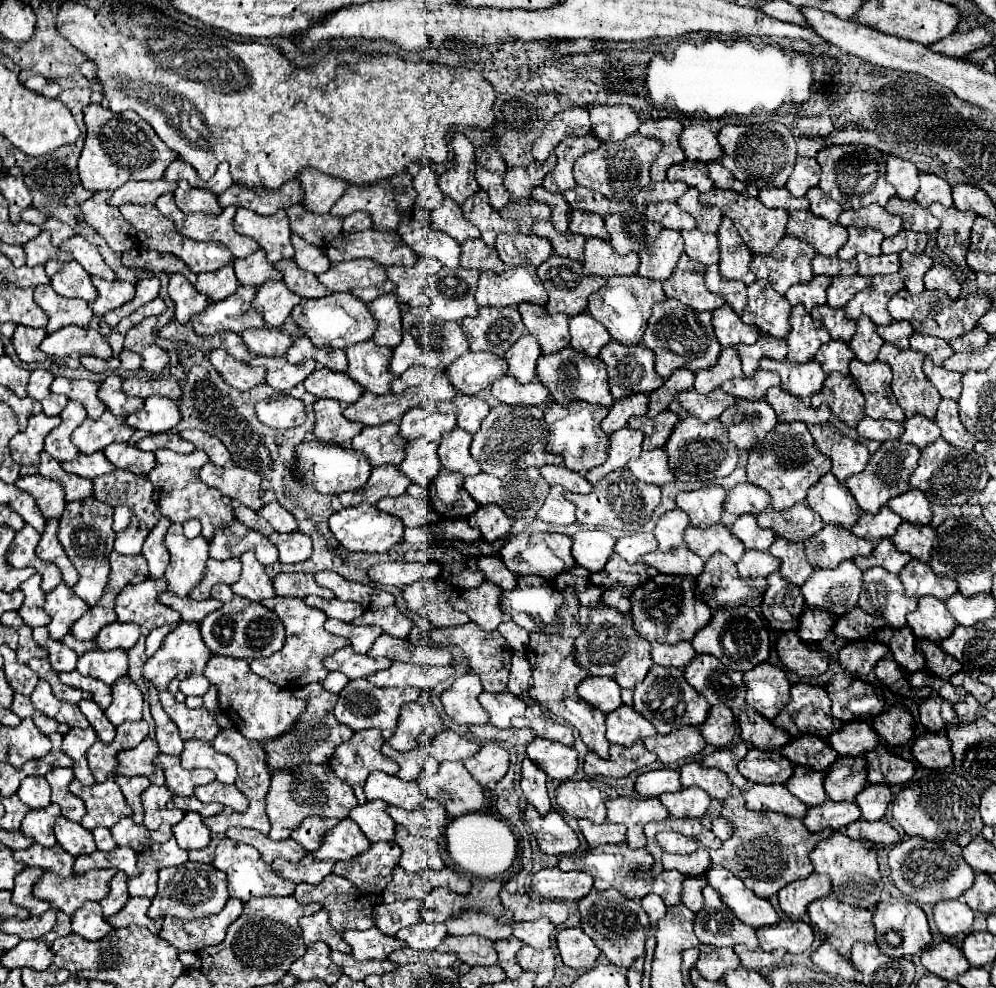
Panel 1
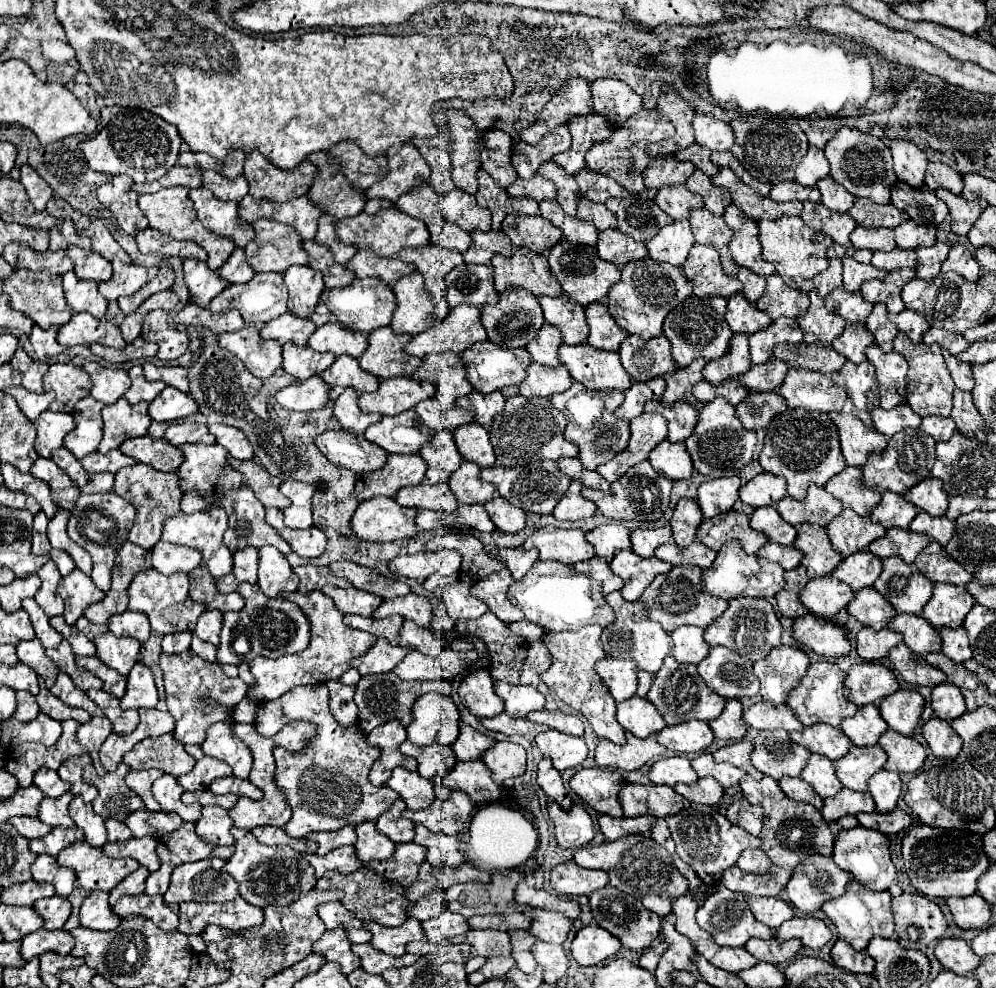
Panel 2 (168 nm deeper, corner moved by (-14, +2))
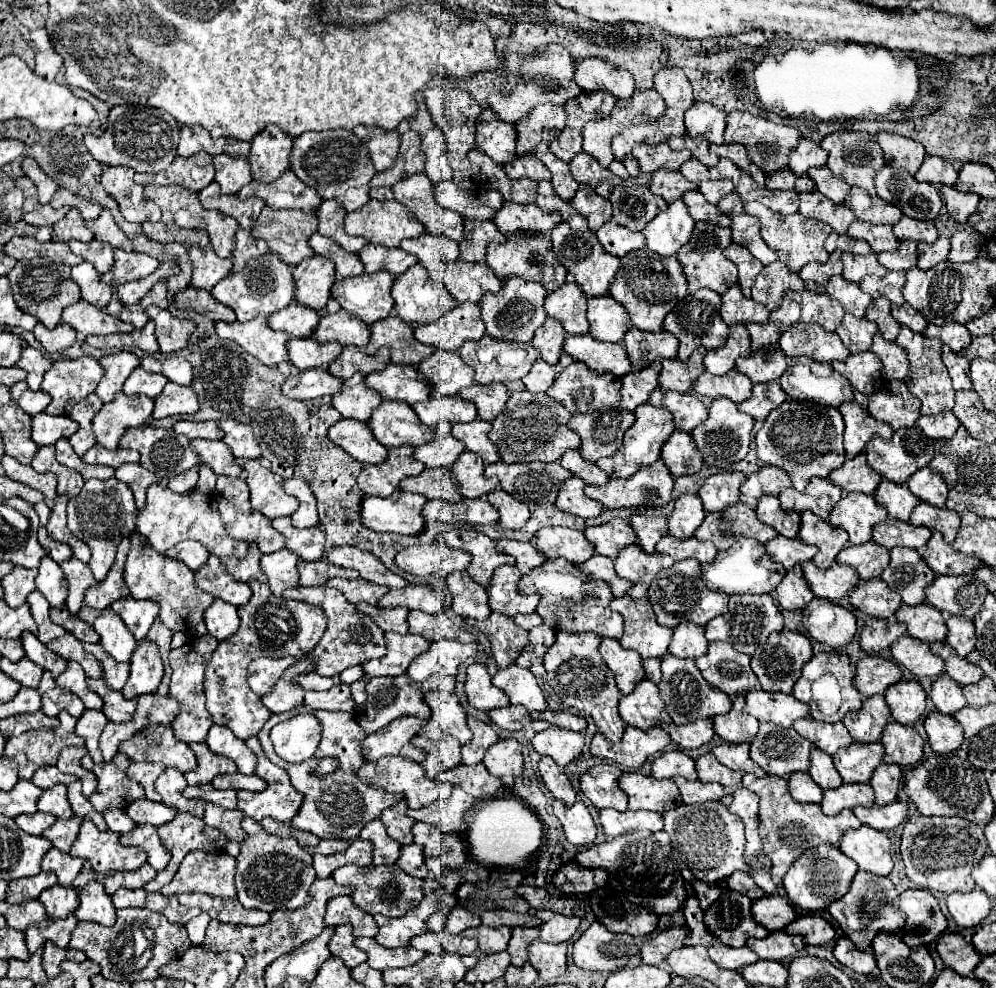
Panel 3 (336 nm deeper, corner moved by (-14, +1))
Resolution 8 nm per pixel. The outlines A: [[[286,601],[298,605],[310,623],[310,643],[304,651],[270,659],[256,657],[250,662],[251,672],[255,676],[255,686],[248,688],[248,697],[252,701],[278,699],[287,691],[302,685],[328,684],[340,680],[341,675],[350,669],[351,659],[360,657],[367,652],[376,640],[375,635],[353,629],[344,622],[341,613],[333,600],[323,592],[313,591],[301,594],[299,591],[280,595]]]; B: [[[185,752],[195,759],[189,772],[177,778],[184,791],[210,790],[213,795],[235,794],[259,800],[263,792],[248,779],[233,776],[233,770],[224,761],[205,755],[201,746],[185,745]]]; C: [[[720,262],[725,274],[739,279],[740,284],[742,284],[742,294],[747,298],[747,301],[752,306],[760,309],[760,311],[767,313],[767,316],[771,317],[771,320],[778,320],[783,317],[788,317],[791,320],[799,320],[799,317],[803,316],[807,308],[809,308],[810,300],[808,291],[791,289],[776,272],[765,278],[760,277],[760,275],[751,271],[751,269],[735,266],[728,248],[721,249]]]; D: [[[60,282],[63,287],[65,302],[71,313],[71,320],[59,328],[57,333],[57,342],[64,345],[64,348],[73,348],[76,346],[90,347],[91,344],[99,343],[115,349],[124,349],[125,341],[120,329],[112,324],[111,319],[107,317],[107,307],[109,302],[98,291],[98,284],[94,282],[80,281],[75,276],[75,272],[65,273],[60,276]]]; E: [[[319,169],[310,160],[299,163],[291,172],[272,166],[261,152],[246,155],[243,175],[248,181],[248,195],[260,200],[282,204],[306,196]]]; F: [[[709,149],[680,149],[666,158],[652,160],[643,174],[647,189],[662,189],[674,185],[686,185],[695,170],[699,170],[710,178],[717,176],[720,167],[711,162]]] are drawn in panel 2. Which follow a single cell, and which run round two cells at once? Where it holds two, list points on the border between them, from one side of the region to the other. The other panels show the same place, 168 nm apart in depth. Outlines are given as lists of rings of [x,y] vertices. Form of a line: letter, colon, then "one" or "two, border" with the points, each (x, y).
A: one
B: two, border (232, 776), (215, 778), (208, 786), (209, 789)
C: two, border (766, 278), (765, 288), (755, 302), (756, 305)
D: two, border (72, 315), (77, 312), (86, 311), (99, 319), (107, 317)
E: one
F: two, border (673, 154), (678, 160), (689, 161), (696, 169)

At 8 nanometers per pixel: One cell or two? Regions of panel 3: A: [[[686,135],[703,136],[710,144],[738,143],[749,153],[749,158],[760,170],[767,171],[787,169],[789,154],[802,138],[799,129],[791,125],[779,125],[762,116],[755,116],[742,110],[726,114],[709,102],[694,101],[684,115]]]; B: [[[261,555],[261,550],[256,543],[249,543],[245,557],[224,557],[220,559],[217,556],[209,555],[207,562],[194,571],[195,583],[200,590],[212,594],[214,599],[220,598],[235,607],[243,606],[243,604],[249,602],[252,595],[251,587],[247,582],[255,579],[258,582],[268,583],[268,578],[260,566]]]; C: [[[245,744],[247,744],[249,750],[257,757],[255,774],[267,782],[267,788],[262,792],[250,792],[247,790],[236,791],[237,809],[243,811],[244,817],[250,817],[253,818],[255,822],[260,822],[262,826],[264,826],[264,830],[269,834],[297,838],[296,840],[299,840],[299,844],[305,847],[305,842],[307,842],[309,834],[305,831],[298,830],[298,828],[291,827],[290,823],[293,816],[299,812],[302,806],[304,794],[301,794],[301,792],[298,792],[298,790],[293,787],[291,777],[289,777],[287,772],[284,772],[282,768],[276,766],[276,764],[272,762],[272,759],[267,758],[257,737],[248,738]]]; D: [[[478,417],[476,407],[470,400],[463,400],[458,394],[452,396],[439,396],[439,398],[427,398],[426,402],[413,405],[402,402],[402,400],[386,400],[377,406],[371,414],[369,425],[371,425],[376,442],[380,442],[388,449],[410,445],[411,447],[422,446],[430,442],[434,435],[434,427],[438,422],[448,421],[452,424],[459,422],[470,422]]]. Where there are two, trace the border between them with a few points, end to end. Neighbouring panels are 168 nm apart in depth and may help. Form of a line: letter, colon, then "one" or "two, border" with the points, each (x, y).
A: two, border (727, 114), (723, 132), (724, 142)
B: two, border (221, 559), (220, 561), (234, 577), (246, 583)
C: two, border (260, 822), (266, 816), (289, 822)
D: two, border (412, 405), (412, 410), (418, 419), (433, 429)

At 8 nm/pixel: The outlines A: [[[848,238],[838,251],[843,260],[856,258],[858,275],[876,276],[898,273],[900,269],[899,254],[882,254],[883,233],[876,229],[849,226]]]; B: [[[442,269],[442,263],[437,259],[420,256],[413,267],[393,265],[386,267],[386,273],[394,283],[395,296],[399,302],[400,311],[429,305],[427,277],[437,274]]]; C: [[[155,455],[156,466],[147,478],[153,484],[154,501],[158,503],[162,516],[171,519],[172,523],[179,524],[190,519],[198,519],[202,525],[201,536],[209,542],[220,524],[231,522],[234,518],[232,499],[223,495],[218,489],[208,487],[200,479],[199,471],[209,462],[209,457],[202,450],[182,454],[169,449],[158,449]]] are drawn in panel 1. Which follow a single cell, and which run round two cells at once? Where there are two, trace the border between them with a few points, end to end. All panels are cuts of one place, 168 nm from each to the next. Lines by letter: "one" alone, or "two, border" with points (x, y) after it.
A: two, border (881, 254), (870, 255), (860, 251), (856, 257)
B: one
C: one

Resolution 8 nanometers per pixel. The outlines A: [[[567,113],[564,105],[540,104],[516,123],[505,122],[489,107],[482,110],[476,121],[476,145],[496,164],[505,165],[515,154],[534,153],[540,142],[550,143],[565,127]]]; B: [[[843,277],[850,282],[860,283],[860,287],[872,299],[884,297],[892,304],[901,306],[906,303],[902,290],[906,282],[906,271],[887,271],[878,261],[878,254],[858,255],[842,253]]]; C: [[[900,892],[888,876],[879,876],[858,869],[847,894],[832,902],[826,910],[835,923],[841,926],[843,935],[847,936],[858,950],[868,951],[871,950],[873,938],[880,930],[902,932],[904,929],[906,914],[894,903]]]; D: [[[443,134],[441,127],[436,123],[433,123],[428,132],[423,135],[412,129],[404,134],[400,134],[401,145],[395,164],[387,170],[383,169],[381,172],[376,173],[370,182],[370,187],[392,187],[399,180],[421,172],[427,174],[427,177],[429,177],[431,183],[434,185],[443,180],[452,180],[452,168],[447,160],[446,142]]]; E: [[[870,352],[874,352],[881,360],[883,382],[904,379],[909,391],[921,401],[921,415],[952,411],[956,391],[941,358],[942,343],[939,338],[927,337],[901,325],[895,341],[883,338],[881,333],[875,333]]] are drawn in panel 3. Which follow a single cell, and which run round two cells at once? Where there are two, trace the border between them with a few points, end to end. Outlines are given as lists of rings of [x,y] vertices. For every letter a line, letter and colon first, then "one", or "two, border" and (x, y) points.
A: two, border (516, 123), (516, 138), (516, 152)
B: two, border (887, 273), (881, 276), (868, 274), (860, 283)
C: one
D: two, border (420, 135), (420, 149), (425, 156), (424, 171)
E: two, border (894, 341), (907, 354), (908, 369), (904, 378)

